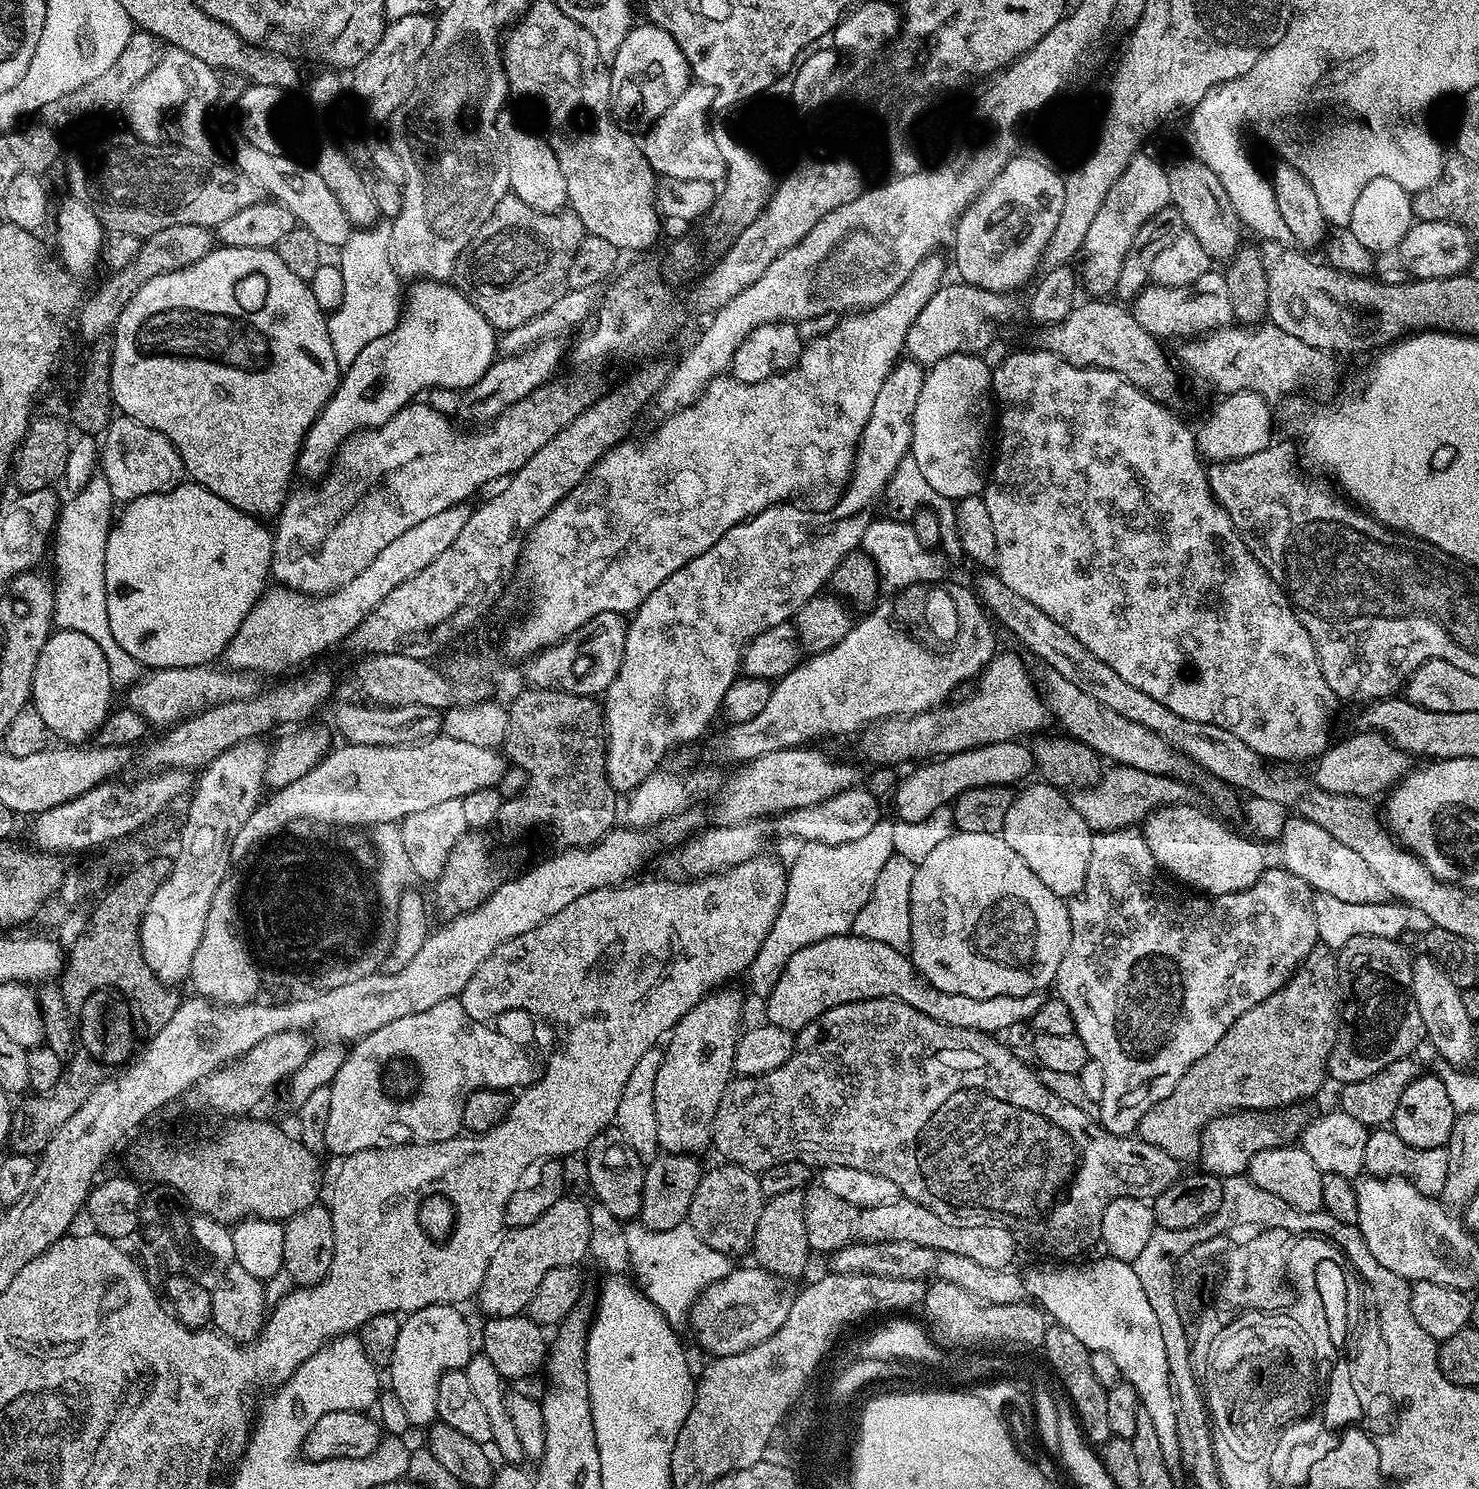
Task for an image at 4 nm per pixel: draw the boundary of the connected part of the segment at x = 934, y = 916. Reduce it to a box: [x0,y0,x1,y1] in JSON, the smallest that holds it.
[910,831,1070,998]

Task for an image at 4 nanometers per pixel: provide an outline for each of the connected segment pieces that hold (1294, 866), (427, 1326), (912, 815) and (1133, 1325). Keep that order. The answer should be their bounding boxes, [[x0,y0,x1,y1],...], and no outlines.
[[1278,818,1386,904],[388,1304,474,1427],[894,738,1034,826],[1023,1255,1182,1470]]

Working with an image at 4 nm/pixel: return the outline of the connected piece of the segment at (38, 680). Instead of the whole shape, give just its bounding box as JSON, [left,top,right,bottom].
[31,630,114,746]

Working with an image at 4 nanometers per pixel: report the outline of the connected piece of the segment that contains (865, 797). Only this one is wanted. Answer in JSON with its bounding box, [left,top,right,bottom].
[775,787,882,844]

